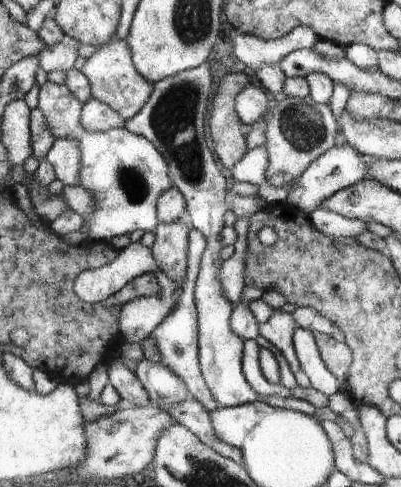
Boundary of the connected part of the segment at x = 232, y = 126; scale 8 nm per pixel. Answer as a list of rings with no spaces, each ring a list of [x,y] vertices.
[[[241,73],[226,74],[220,81],[209,109],[210,140],[216,148],[217,158],[227,170],[243,158],[246,127],[238,119],[234,109],[235,97],[249,84]]]

